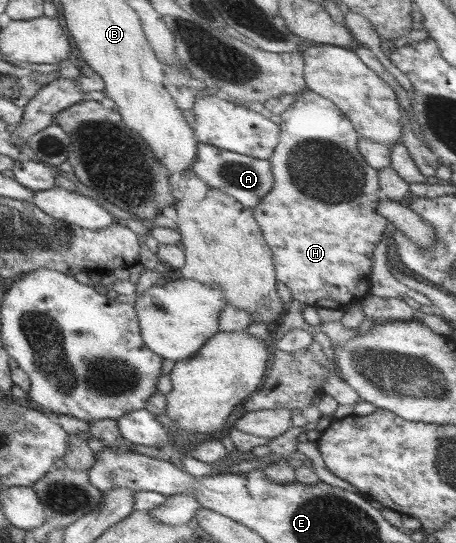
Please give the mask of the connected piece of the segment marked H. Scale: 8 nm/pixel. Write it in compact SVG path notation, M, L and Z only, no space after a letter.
M313 91L301 92L296 95L296 100L279 115L281 123L279 127L278 143L269 157L271 163L271 172L273 177L273 186L265 197L253 208L253 217L259 223L262 238L269 245L271 253L273 253L273 265L275 267L275 275L277 281L285 283L292 293L292 299L297 300L300 304L306 303L311 307L327 307L327 309L345 309L354 301L362 299L370 291L370 278L373 260L373 250L376 245L385 239L386 235L391 231L390 222L382 215L379 215L377 206L379 205L379 186L378 172L373 167L369 167L359 153L357 143L359 143L359 134L355 131L353 124L349 118L329 99L313 93Z

